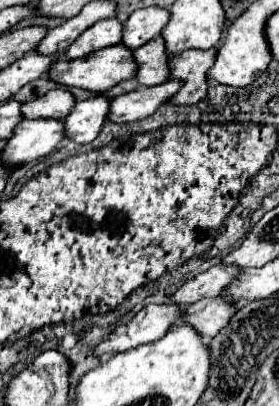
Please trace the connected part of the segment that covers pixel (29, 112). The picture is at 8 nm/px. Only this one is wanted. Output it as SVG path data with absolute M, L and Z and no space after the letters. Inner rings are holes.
M54 88L44 96L38 96L32 102L22 104L24 118L56 118L64 120L68 112L74 108L76 98L66 88Z

